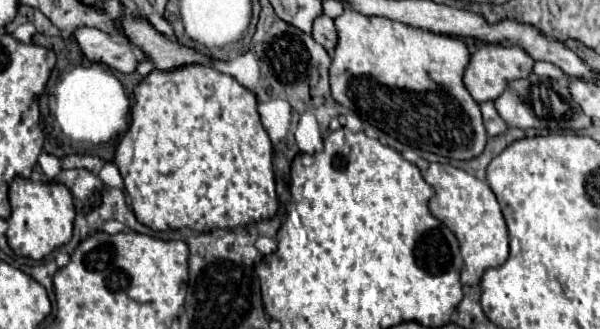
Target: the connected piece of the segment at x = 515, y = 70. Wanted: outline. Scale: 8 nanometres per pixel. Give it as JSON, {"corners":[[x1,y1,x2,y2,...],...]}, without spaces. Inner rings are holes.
{"corners":[[482,45,470,59,470,65,464,75,464,83,470,91,470,95,474,97,474,101,478,101,478,103,494,101,494,99,498,99,498,95,502,95,502,91,506,91,506,83,510,83,510,79,526,79,526,75,532,73,534,63,536,61,530,59,530,55,526,55,526,51,522,51,522,47]]}

